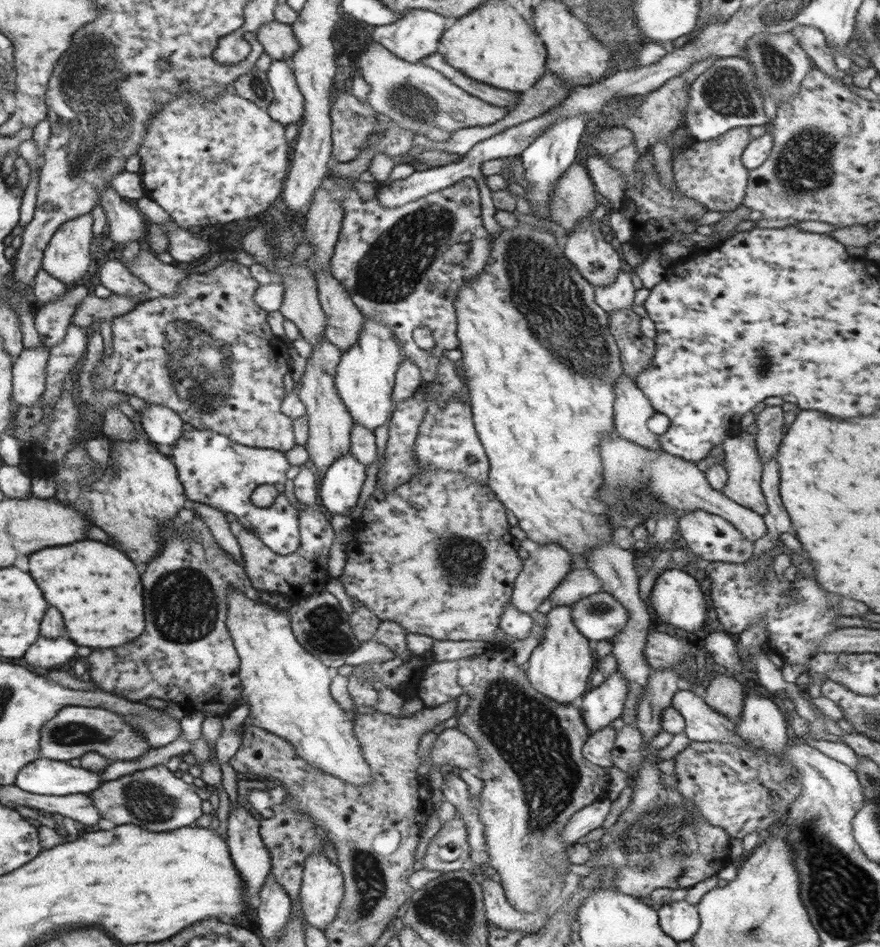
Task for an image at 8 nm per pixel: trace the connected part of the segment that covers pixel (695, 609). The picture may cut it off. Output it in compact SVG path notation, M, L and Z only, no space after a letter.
M670 565L664 569L656 579L651 590L651 604L656 614L664 621L674 624L682 630L698 633L704 626L707 627L705 620L707 618L708 605L706 596L697 577L694 577L691 571L687 572L683 566Z

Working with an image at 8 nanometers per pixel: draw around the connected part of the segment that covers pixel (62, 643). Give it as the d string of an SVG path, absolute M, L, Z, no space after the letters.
M44 638L38 640L38 644L34 644L34 648L30 648L30 652L26 652L23 656L24 660L32 666L40 666L40 668L59 669L66 662L70 662L76 654L76 644L72 640L66 638Z

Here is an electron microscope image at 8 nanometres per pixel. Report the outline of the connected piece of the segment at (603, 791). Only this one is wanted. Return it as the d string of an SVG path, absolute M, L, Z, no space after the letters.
M492 644L489 649L486 649L482 654L475 654L466 658L459 658L458 660L443 660L442 662L434 661L425 666L425 675L423 679L418 682L415 694L423 701L425 707L437 707L450 700L460 698L462 694L468 694L470 700L468 706L464 707L462 712L456 715L457 728L462 731L468 738L472 739L472 742L477 748L477 754L481 758L481 767L479 772L476 772L482 779L484 786L482 787L479 798L483 800L481 809L479 810L479 816L485 826L485 838L488 843L488 855L490 855L490 864L497 871L498 882L503 886L505 890L505 897L509 904L518 912L523 914L536 914L540 908L546 906L546 910L551 913L561 906L560 901L561 889L564 888L565 876L567 876L567 867L569 866L567 856L567 846L561 838L561 830L568 824L570 817L578 812L581 808L588 806L596 801L602 801L608 798L609 792L609 780L610 776L608 770L586 760L583 755L582 747L589 738L589 728L583 721L581 710L575 708L572 703L567 705L561 705L556 702L555 699L544 696L541 692L538 692L527 677L526 671L521 666L514 663L514 651L510 647L505 648L499 644Z

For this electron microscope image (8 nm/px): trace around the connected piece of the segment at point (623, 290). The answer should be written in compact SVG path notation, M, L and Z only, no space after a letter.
M620 269L612 284L595 287L595 301L607 313L622 309L631 309L634 304L635 292L631 275L631 272Z

